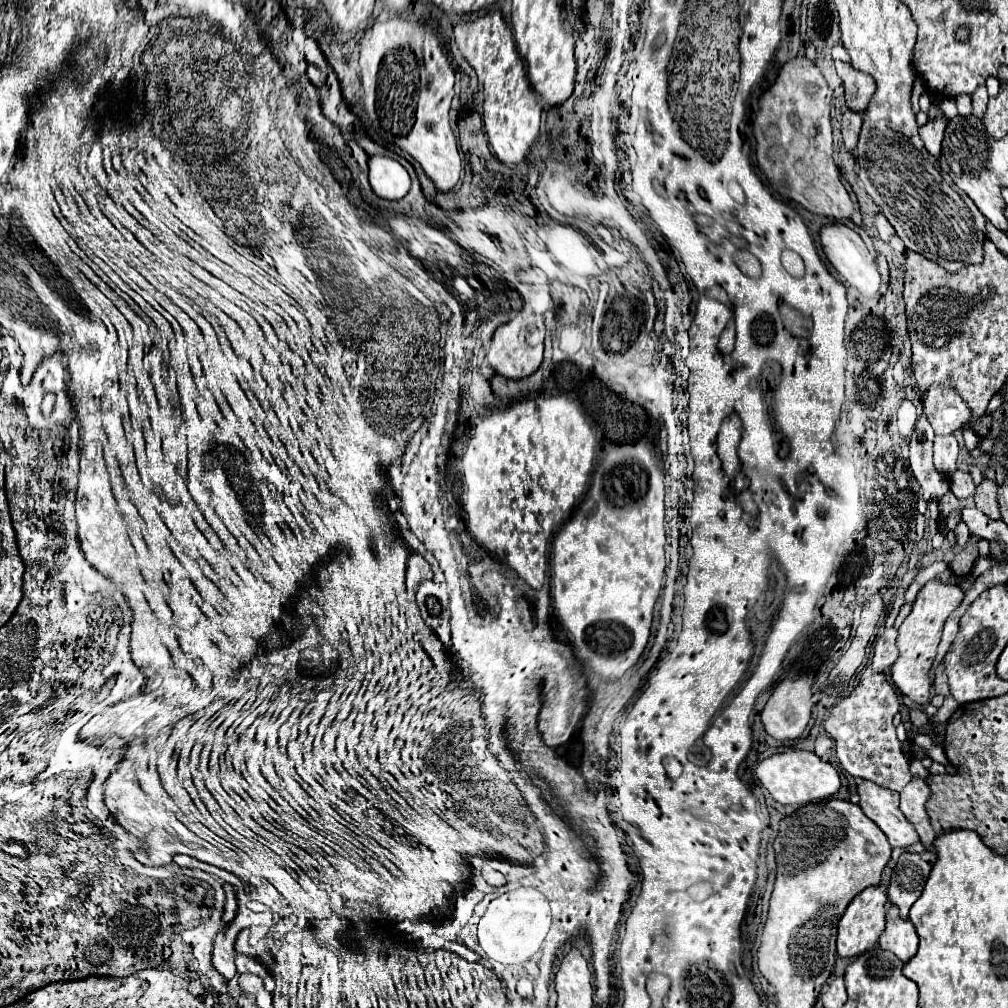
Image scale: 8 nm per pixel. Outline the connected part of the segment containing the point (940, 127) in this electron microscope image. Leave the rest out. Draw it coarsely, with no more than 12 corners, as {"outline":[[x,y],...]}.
{"outline":[[937,116],[919,128],[925,148],[937,158],[949,120]]}

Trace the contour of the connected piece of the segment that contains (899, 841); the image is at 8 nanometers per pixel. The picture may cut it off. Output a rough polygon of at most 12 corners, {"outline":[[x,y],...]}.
{"outline":[[869,780],[857,786],[861,810],[891,846],[919,842],[899,810],[899,794]]}

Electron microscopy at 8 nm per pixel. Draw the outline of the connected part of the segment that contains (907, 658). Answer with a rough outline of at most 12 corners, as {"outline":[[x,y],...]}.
{"outline":[[927,582],[903,620],[891,678],[925,706],[943,622],[959,586]]}

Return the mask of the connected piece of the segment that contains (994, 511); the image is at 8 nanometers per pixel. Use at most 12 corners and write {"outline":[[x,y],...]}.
{"outline":[[983,480],[975,490],[975,506],[999,520],[997,482]]}

